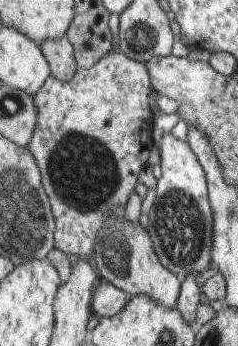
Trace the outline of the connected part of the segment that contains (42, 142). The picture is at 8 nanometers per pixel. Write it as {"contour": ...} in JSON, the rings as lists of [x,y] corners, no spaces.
{"contour":[[[125,52],[107,54],[91,69],[80,68],[73,80],[61,82],[51,76],[34,98],[37,129],[29,148],[40,168],[42,184],[56,221],[56,248],[69,256],[87,259],[94,254],[97,238],[109,214],[125,208],[137,188],[141,168],[147,164],[154,140],[151,136],[153,110],[152,82],[148,66],[131,60]]]}

